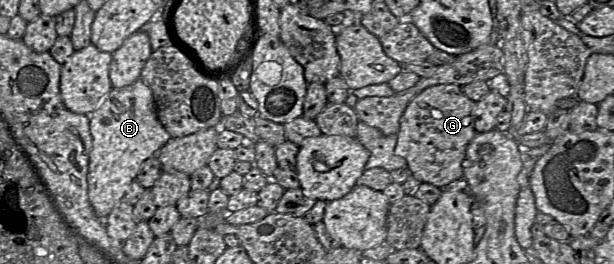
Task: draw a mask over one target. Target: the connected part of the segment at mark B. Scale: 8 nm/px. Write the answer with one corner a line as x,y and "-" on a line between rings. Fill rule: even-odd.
141,79
122,88
112,87
99,107
90,114
89,119
92,150
89,155
87,174
88,197
96,215
105,220
136,179
142,164
151,156
156,155
172,137
157,117
152,91

